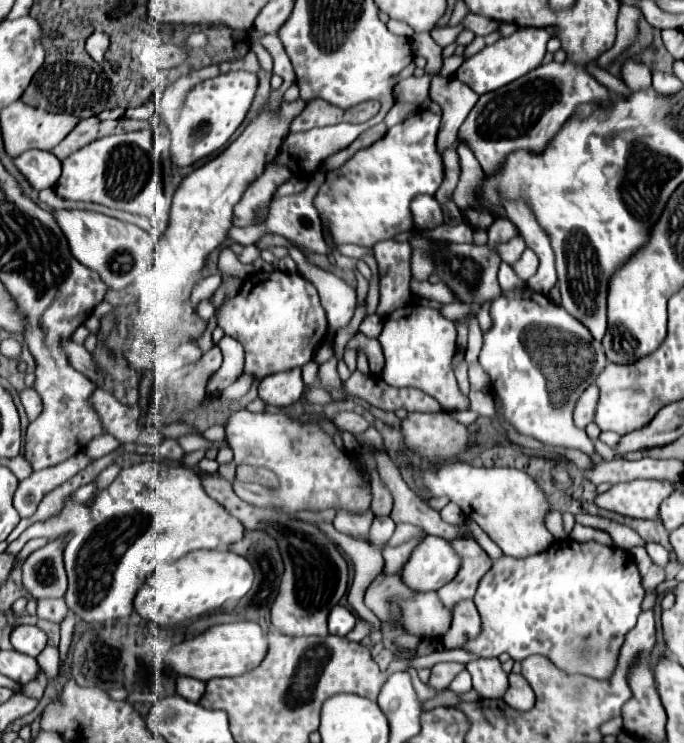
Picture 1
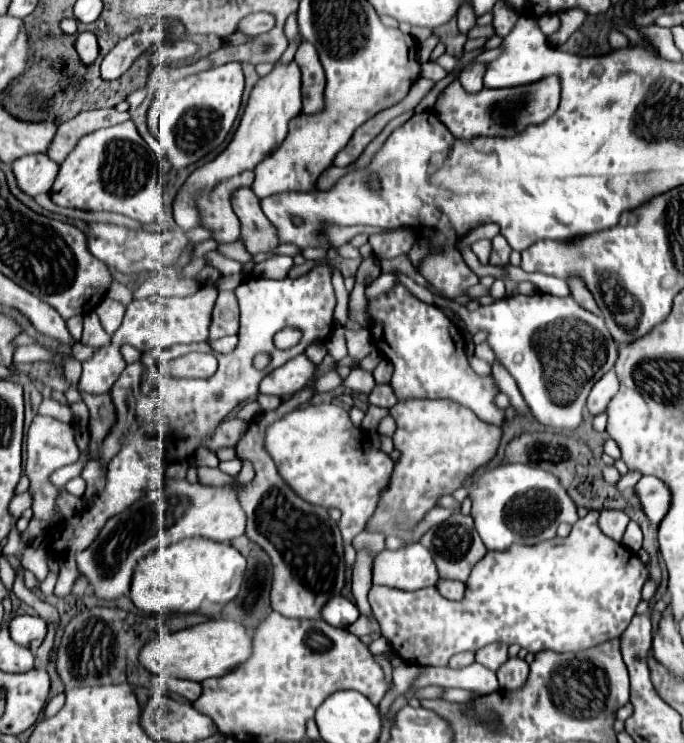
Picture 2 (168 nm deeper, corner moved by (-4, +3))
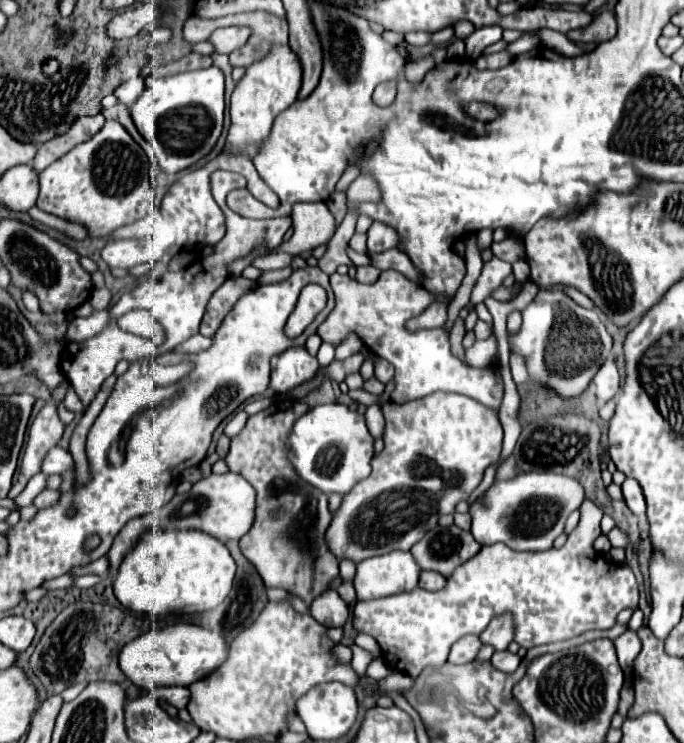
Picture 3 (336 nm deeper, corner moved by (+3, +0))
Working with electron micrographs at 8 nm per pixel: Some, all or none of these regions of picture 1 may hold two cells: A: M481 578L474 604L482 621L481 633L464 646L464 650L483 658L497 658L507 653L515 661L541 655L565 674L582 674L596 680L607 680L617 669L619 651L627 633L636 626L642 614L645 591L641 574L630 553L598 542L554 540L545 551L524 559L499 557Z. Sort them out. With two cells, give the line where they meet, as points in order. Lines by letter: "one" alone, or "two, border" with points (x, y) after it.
A: one

